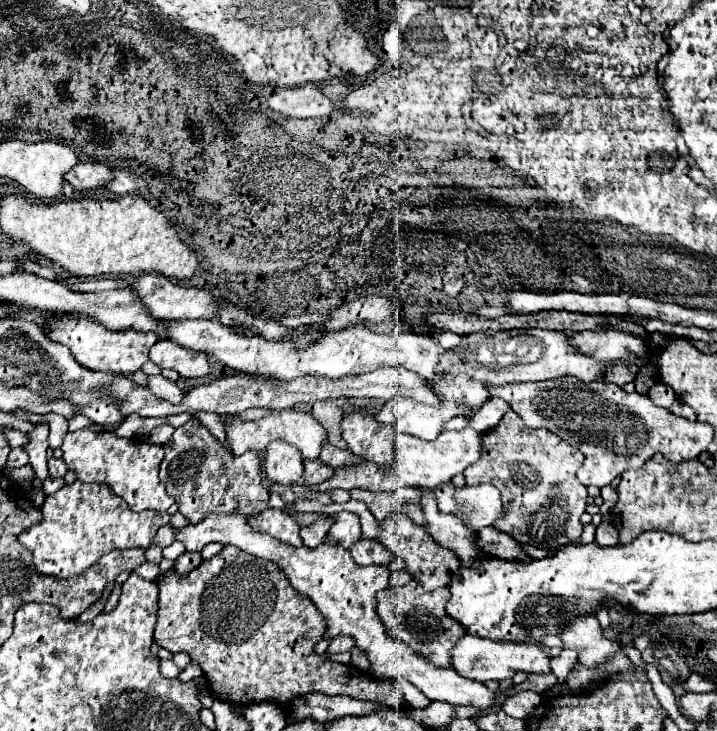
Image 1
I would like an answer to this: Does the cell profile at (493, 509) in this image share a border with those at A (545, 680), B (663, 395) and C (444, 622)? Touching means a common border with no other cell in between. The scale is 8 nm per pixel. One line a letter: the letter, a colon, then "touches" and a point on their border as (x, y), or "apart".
A: apart
B: apart
C: apart

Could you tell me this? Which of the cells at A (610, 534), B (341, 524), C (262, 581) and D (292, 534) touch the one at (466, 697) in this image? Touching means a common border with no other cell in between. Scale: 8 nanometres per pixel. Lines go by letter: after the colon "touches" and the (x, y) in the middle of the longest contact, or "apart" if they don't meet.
A: apart
B: touches (339, 542)
C: touches (288, 580)
D: touches (271, 535)

